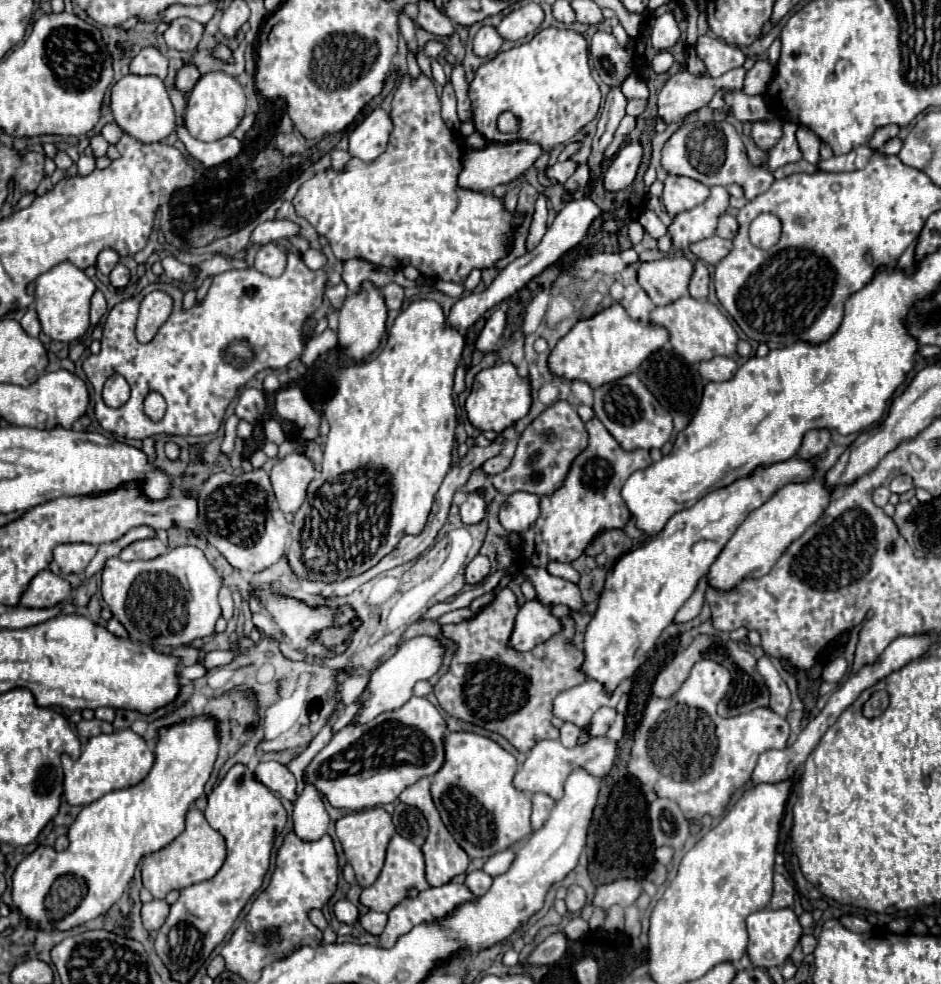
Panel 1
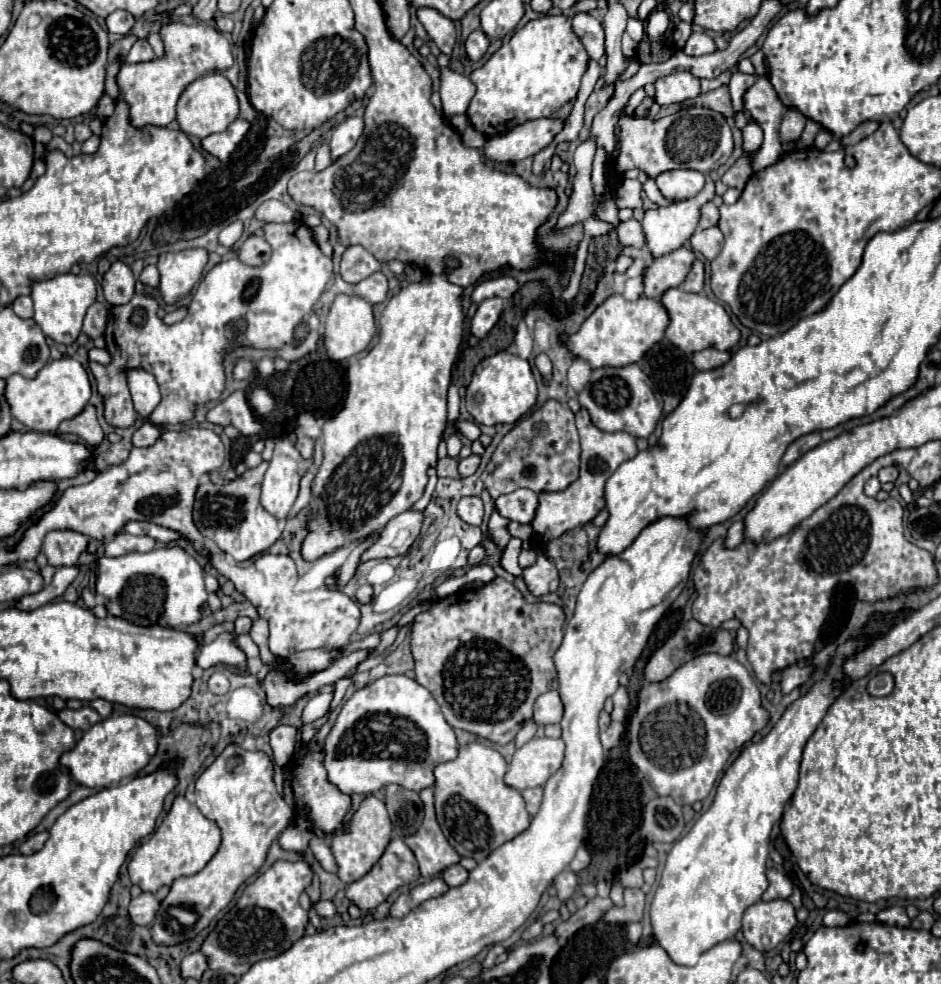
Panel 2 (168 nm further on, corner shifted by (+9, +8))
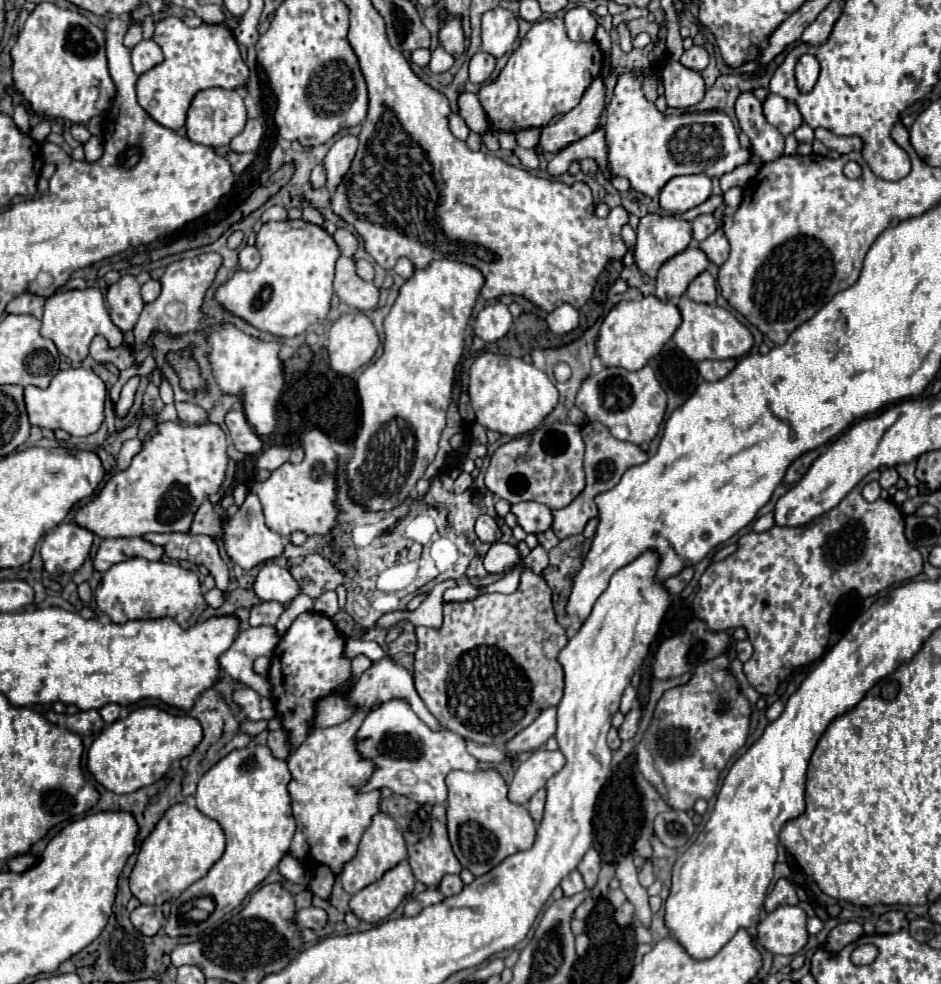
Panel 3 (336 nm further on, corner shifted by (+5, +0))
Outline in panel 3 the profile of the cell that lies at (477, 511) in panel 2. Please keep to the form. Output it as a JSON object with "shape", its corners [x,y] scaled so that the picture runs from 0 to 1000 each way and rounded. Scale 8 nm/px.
{"shape":[[[516,522],[506,528],[506,543],[512,551],[519,551],[519,553],[525,553],[533,547],[533,539],[527,533],[527,528],[523,524],[516,524]]]}

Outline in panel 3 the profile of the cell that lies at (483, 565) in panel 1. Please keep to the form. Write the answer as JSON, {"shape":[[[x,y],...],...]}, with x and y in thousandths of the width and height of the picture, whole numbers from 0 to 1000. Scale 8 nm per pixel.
{"shape":[[[527,551],[521,555],[516,567],[514,567],[514,577],[521,583],[538,583],[542,577],[546,577],[548,573],[553,573],[553,561],[548,555],[544,553],[536,553],[536,551]]]}

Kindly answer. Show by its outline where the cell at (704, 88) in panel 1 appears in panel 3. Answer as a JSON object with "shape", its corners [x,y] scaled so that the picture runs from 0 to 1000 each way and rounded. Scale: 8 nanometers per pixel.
{"shape":[[[708,61],[704,69],[706,98],[712,110],[731,110],[748,100],[748,79],[744,73],[725,67],[718,61]]]}

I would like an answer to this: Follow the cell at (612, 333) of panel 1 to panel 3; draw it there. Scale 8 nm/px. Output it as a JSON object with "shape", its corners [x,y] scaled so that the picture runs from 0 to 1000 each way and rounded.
{"shape":[[[695,299],[684,301],[682,305],[659,307],[648,315],[648,319],[640,327],[635,348],[633,348],[635,362],[644,372],[680,376],[704,356],[704,352],[714,343],[723,327],[725,323],[721,311],[714,307],[706,307]]]}

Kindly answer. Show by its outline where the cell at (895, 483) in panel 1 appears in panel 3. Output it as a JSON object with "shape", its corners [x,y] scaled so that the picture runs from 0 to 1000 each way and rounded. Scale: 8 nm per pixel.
{"shape":[[[939,476],[939,478],[937,478],[937,482],[935,482],[935,488],[933,488],[933,490],[935,490],[935,494],[937,494],[937,496],[942,496],[942,498],[944,498],[946,494],[950,494],[950,492],[952,492],[952,488],[954,488],[954,480],[952,480],[950,476]]]}

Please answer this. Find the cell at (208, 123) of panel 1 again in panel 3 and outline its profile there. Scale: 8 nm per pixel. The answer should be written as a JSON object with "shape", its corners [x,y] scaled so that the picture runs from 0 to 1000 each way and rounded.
{"shape":[[[221,89],[206,98],[200,120],[198,120],[198,132],[200,140],[208,146],[217,148],[242,148],[249,138],[253,138],[261,128],[261,108],[257,98],[251,91],[238,91],[238,89]]]}

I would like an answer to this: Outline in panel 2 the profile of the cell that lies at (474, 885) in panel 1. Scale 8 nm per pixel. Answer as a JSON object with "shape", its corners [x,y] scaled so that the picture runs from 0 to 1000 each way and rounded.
{"shape":[[[482,878],[482,880],[478,880],[478,882],[474,882],[470,886],[470,892],[472,892],[472,896],[476,900],[489,900],[489,898],[493,898],[497,894],[497,884],[491,882],[489,878]]]}

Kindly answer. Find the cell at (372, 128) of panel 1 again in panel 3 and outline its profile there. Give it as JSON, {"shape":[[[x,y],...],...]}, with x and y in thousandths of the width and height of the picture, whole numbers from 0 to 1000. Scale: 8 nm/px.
{"shape":[[[366,138],[366,140],[355,144],[355,148],[349,152],[346,161],[342,163],[342,169],[346,173],[346,191],[351,197],[357,195],[363,181],[372,173],[378,150],[380,150],[380,140],[378,138]]]}

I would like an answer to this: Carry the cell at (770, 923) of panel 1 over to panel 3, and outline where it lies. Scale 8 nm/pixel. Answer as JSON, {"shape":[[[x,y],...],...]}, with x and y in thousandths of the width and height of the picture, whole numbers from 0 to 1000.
{"shape":[[[829,921],[806,939],[806,957],[820,970],[848,970],[859,957],[857,927],[850,921]]]}

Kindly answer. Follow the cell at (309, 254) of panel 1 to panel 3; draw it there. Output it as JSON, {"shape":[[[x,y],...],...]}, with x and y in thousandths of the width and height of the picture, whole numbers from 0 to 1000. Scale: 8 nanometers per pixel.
{"shape":[[[361,260],[357,266],[355,297],[359,303],[378,315],[397,315],[402,309],[402,293],[395,287],[380,283],[374,262]]]}

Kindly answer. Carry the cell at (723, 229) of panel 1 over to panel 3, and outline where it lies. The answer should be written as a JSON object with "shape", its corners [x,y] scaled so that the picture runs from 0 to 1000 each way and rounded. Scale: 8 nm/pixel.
{"shape":[[[757,217],[740,220],[733,228],[735,228],[735,242],[740,246],[746,246],[748,242],[752,242],[761,234],[761,230],[763,230],[763,226],[761,226],[761,222]]]}

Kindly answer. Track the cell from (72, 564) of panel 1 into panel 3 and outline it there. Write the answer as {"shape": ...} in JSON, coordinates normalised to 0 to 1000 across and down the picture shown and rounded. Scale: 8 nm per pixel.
{"shape":[[[66,530],[45,549],[43,565],[47,579],[57,587],[81,581],[94,567],[98,549],[100,543],[94,537],[83,535],[81,530]]]}

